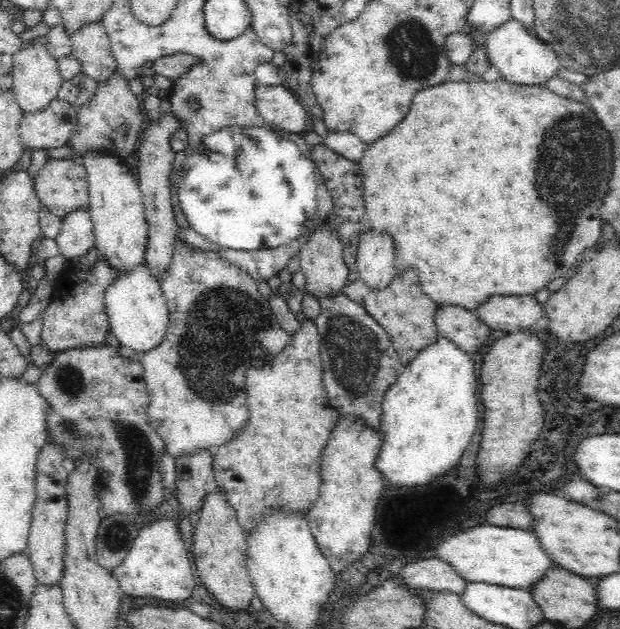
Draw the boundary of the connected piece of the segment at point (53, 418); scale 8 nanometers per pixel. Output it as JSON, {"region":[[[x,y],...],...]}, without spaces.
{"region":[[[105,345],[99,346],[99,348],[73,348],[67,351],[59,351],[55,362],[49,364],[37,382],[39,394],[51,405],[51,416],[47,416],[47,433],[50,441],[58,441],[58,444],[64,446],[69,463],[73,462],[77,457],[83,456],[83,452],[87,452],[88,449],[98,453],[98,464],[102,465],[102,498],[100,500],[102,515],[109,516],[109,514],[115,514],[115,512],[122,512],[137,519],[140,514],[149,513],[160,506],[164,498],[164,486],[159,472],[159,458],[161,458],[161,454],[165,450],[165,444],[163,444],[163,439],[150,428],[147,422],[148,404],[151,400],[146,389],[143,373],[144,368],[138,358],[131,358],[131,360],[122,358],[115,347]]]}

